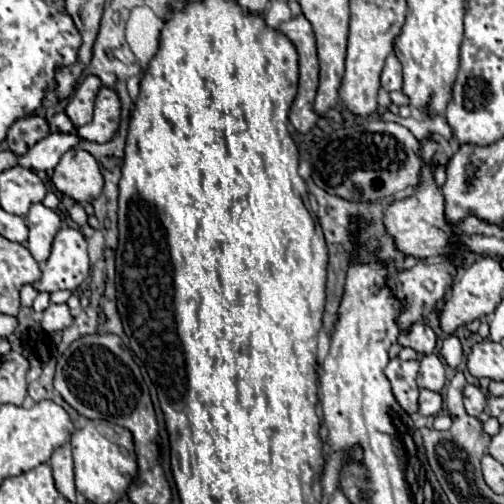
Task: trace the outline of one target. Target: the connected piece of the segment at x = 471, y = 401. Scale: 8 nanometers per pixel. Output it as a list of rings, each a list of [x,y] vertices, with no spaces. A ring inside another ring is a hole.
[[[466,384],[466,388],[464,388],[464,408],[468,410],[468,414],[478,418],[484,412],[484,406],[486,406],[486,396],[482,394],[482,390],[478,386]]]

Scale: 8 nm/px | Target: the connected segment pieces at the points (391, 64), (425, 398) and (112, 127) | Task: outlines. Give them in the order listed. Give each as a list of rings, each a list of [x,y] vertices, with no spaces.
[[[390,54],[386,58],[386,66],[382,70],[382,88],[386,92],[402,90],[402,82],[404,82],[404,78],[402,78],[402,64],[400,64],[400,60],[394,54]]]
[[[422,388],[420,390],[420,414],[436,416],[440,412],[440,408],[442,408],[442,396],[438,392]]]
[[[102,86],[96,96],[94,120],[78,128],[78,136],[92,142],[108,142],[120,124],[120,100],[116,90]]]

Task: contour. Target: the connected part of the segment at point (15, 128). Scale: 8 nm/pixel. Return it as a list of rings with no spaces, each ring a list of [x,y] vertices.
[[[34,114],[34,116],[26,116],[16,120],[6,136],[8,142],[8,150],[12,150],[14,154],[24,154],[24,150],[28,150],[30,146],[34,146],[38,140],[46,138],[50,134],[48,122]]]

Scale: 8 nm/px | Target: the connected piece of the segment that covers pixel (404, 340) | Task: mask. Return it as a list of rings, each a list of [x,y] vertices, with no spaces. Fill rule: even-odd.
[[[414,324],[398,336],[398,344],[408,346],[420,354],[430,354],[436,348],[436,334],[428,324]]]

